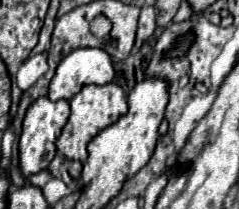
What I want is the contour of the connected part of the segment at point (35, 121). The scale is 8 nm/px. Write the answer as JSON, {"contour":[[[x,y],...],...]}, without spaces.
{"contour":[[[39,97],[29,105],[25,119],[23,119],[21,139],[19,139],[19,167],[21,167],[21,173],[25,179],[33,173],[47,169],[47,165],[53,161],[55,139],[59,137],[67,119],[69,119],[69,101],[65,101],[65,99],[51,101],[49,97]]]}

